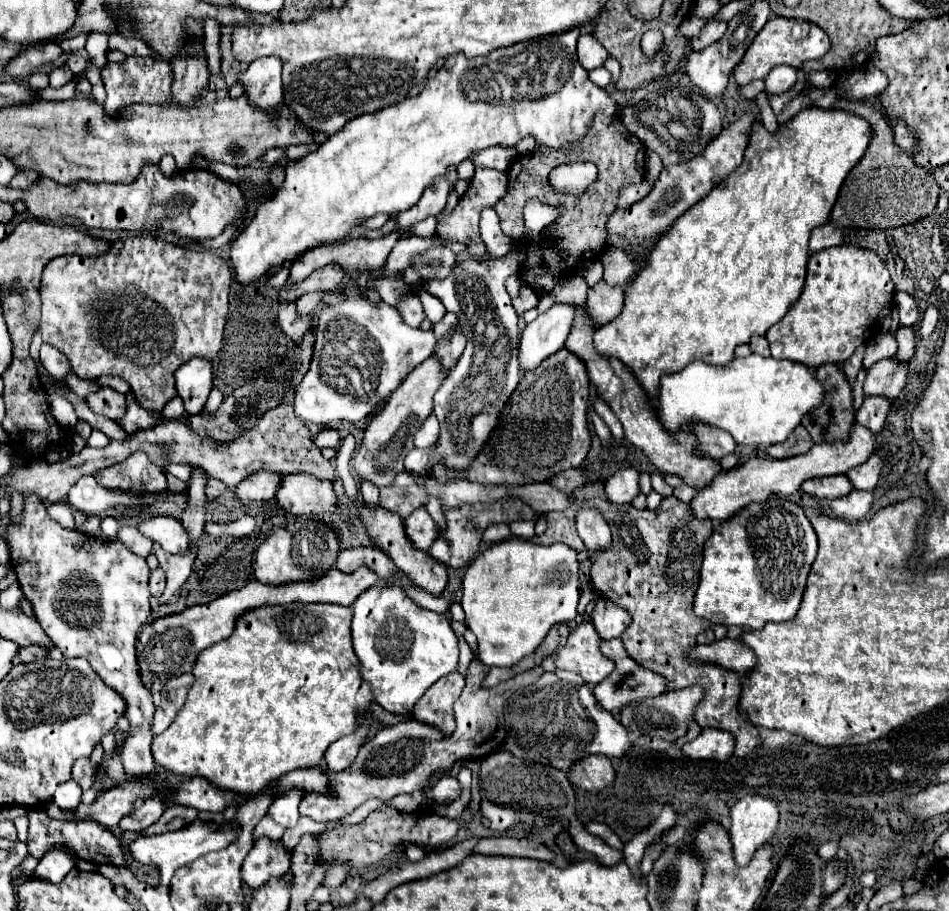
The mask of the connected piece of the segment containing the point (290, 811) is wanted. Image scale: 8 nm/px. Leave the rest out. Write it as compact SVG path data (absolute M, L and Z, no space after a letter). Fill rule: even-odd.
M288 790L282 796L276 796L276 800L270 804L266 816L270 816L272 820L276 820L280 826L284 828L292 828L298 822L298 806L302 802L302 798L306 796L304 790Z

